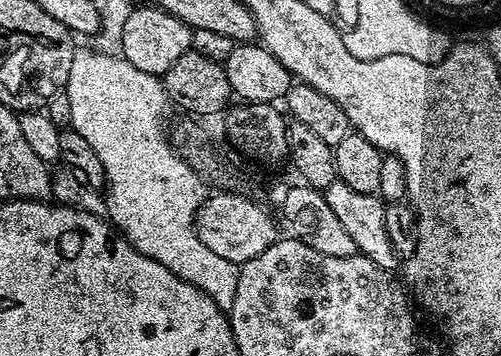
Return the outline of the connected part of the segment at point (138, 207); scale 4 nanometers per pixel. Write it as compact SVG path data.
M76 51L73 66L69 66L65 89L72 106L72 127L96 151L106 172L106 179L115 183L111 194L109 193L110 219L141 254L153 258L153 262L165 266L165 270L177 274L177 278L201 289L222 312L230 313L233 298L237 298L239 268L233 262L213 254L213 250L209 250L209 246L201 242L195 228L195 212L205 199L204 177L198 176L183 161L183 157L173 147L168 133L163 133L163 120L159 117L158 106L150 104L141 89L135 88L130 92L124 82L119 80L123 76L124 65L116 60L111 56L102 56L99 52Z

